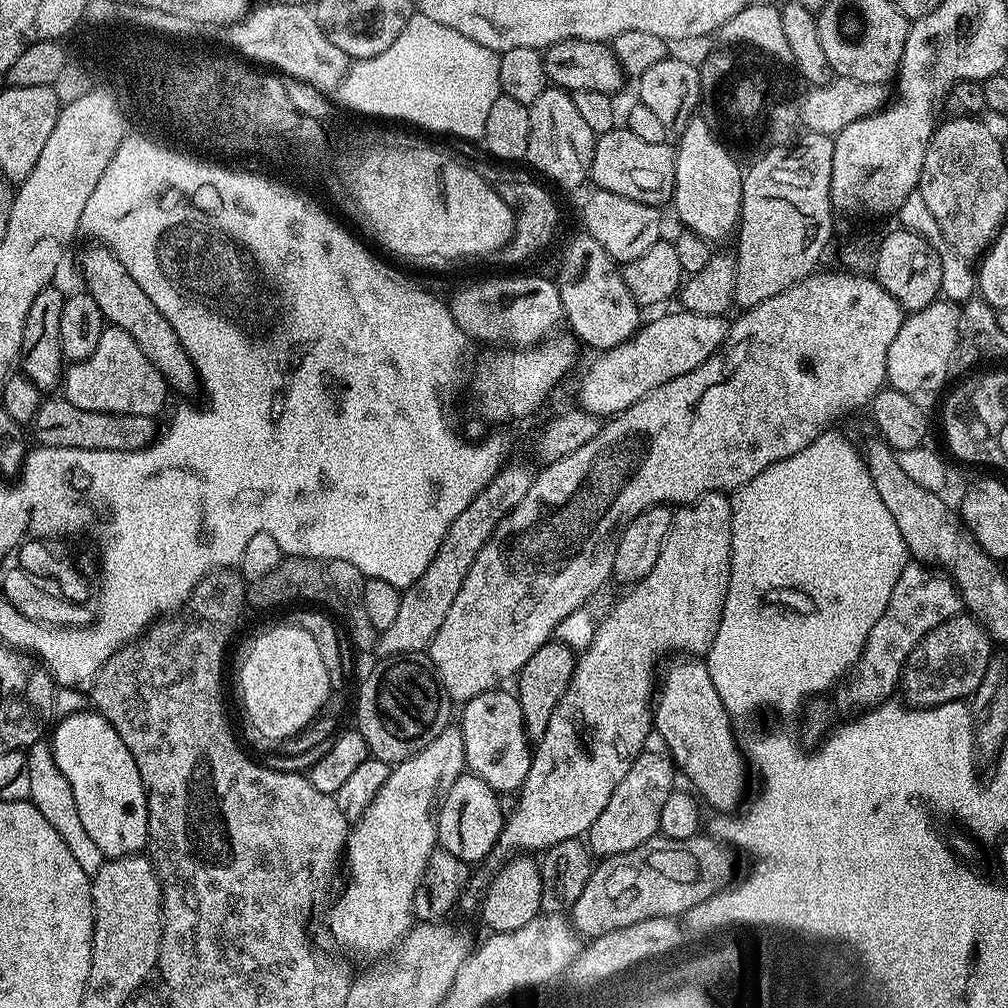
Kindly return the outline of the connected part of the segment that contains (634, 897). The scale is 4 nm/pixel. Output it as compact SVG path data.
M659 834L651 836L646 842L642 842L642 846L626 854L601 859L593 867L582 894L578 894L578 902L574 902L570 909L570 923L581 937L591 938L610 934L610 930L622 930L622 926L634 926L634 922L646 922L646 918L683 917L694 906L733 883L732 855L734 852L731 847L713 840L708 834L697 834L681 840Z

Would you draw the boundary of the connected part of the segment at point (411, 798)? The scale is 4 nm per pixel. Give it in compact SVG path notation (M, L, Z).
M449 726L446 730L442 730L442 734L438 734L438 738L434 738L434 742L430 742L430 746L418 750L418 754L406 758L401 764L395 765L395 767L389 771L386 782L382 782L382 790L378 790L374 802L370 802L370 806L361 814L359 820L351 825L348 834L348 843L346 845L348 885L345 886L344 893L342 893L328 908L328 932L332 935L332 940L338 947L345 948L346 951L353 952L356 956L380 956L376 958L384 958L395 949L400 939L413 928L414 913L412 907L414 906L414 894L416 893L418 882L422 878L430 854L437 851L438 848L438 841L436 839L436 814L440 811L440 801L443 800L444 794L450 790L450 786L454 786L456 779L459 776L465 775L465 772L466 765L464 762L462 734L460 733L459 727L456 726Z

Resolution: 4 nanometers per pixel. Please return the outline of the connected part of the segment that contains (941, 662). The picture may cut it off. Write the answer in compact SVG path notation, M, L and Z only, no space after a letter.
M961 614L934 626L926 638L914 646L910 658L904 663L904 675L899 687L904 688L903 699L918 708L933 708L955 700L967 701L982 686L988 665L993 663L994 641L984 625L970 614Z

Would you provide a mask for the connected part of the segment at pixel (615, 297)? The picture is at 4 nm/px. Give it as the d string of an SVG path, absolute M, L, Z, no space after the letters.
M579 235L569 242L560 260L558 287L564 320L572 327L571 335L581 345L589 344L595 350L614 348L629 340L641 327L642 309L630 290L626 290L624 274L617 261L608 256L592 236Z

